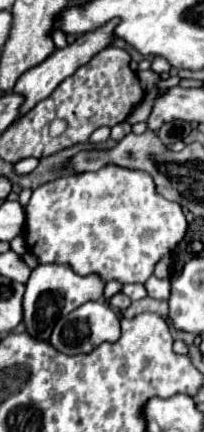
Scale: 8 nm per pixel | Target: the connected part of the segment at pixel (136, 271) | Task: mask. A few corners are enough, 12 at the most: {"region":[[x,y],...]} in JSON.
{"region":[[149,173],[37,187],[39,263],[145,283],[187,229]]}

